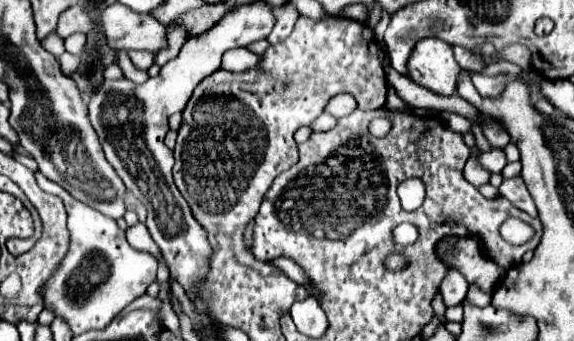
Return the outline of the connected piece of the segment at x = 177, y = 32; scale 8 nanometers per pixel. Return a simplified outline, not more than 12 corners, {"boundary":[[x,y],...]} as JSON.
{"boundary":[[183,27],[167,33],[167,47],[155,53],[155,63],[163,67],[175,59],[183,43]]}

